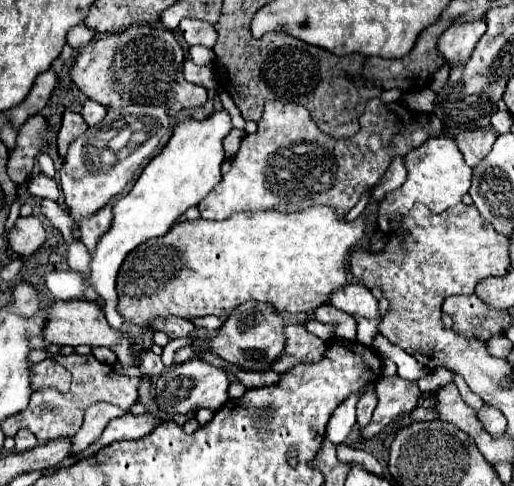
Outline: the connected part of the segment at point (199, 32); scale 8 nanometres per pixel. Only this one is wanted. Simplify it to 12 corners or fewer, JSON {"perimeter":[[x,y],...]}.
{"perimeter":[[184,18],[180,28],[190,46],[212,48],[216,30],[208,22]]}

